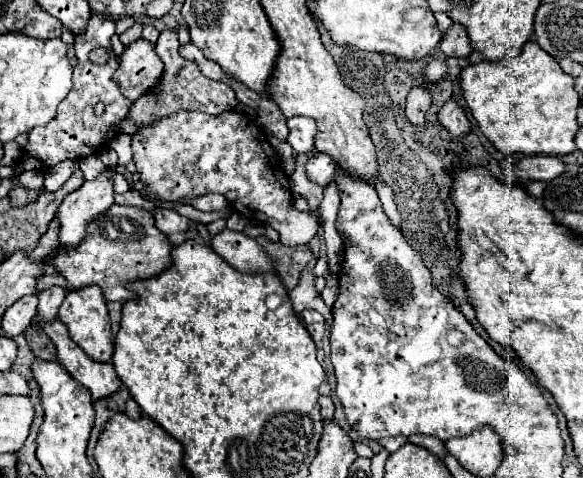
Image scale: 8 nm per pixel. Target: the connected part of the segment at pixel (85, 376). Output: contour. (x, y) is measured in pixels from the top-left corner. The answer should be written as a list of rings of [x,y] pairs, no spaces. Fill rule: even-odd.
[[[54,320],[44,326],[44,332],[54,342],[58,350],[58,362],[68,370],[68,374],[88,388],[92,400],[108,398],[120,390],[122,380],[118,378],[112,364],[100,364],[90,360],[68,336],[66,326],[60,320]]]

